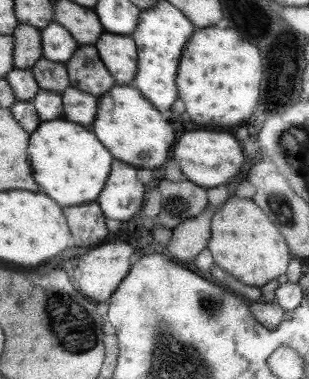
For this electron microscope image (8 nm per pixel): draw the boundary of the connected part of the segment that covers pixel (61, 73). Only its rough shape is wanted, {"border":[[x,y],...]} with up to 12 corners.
{"border":[[42,58],[30,71],[39,90],[70,86],[65,64]]}

